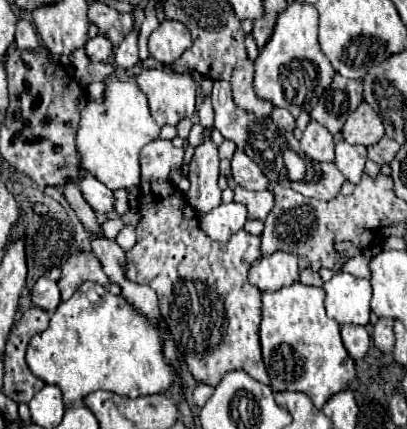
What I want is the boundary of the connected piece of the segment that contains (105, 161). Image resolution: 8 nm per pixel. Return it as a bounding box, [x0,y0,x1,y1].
[76,81,160,199]

